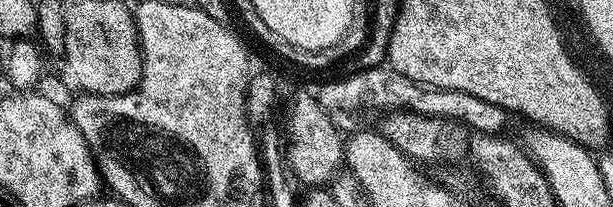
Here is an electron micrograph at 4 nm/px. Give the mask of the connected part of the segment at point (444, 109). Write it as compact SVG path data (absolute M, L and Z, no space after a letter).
M391 66L356 70L353 76L332 80L329 84L321 86L318 99L322 110L326 110L330 122L334 122L334 126L344 134L363 129L371 112L387 114L407 110L423 116L442 116L445 120L455 120L463 124L465 129L473 133L481 132L487 136L501 135L510 120L510 113L502 106L494 106L494 102L486 102L483 98L474 98L474 94L458 90L441 90L416 84L410 78L398 74Z

